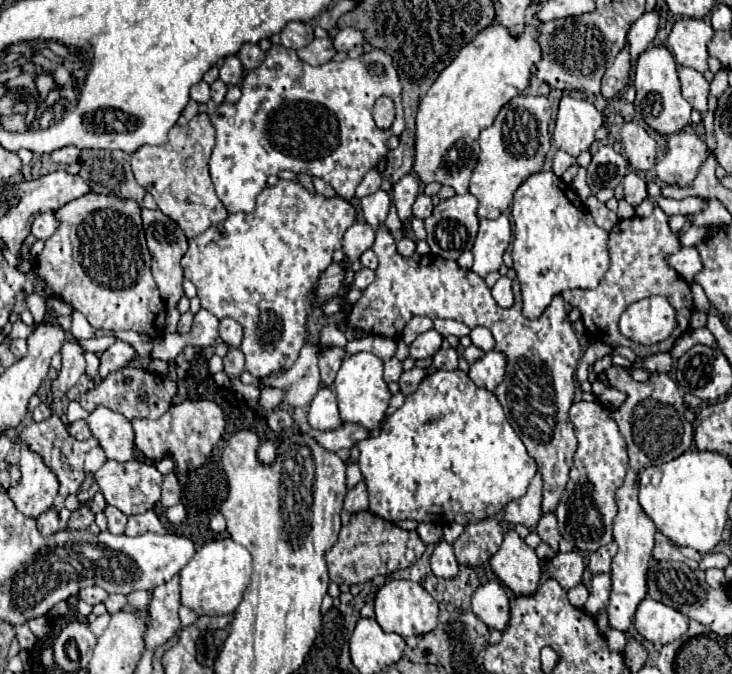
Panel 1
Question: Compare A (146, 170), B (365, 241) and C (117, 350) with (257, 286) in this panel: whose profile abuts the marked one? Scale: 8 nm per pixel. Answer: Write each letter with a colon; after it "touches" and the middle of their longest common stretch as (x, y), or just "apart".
A: touches (209, 227)
B: touches (345, 232)
C: apart

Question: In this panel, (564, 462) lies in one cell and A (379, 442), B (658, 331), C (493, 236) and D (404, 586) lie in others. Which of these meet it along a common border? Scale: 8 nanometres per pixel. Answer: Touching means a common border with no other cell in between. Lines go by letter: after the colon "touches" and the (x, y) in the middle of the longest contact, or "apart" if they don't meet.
A: touches (515, 431)
B: apart
C: touches (476, 273)
D: apart

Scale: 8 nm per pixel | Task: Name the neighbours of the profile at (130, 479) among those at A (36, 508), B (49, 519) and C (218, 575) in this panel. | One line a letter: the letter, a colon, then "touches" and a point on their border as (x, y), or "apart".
A: apart
B: apart
C: apart

